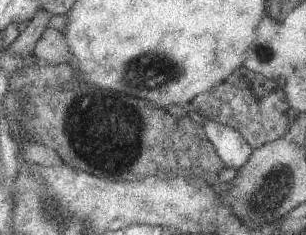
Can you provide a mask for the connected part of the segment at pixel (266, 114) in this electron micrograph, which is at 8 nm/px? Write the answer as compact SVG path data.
M243 66L234 71L233 76L229 81L220 83L214 90L201 94L193 102L192 108L205 119L215 119L217 123L238 127L255 150L265 147L279 138L287 137L290 119L286 112L290 107L283 95L283 90L277 87L269 96L254 95L251 84L266 79L263 74L255 73Z

